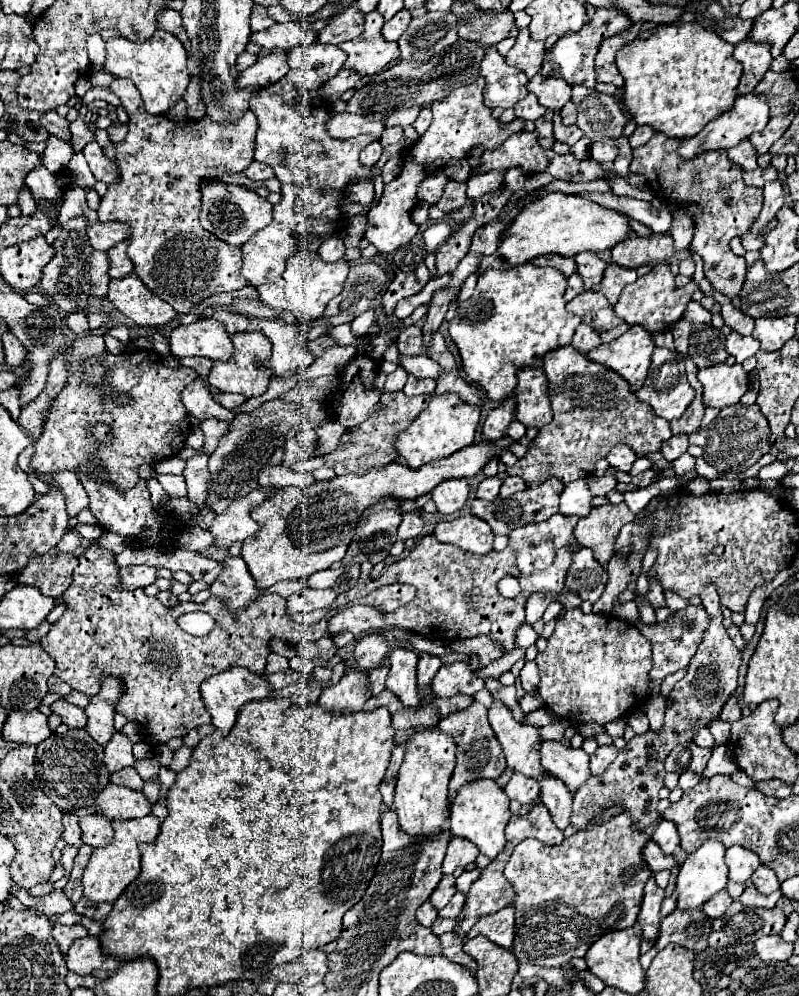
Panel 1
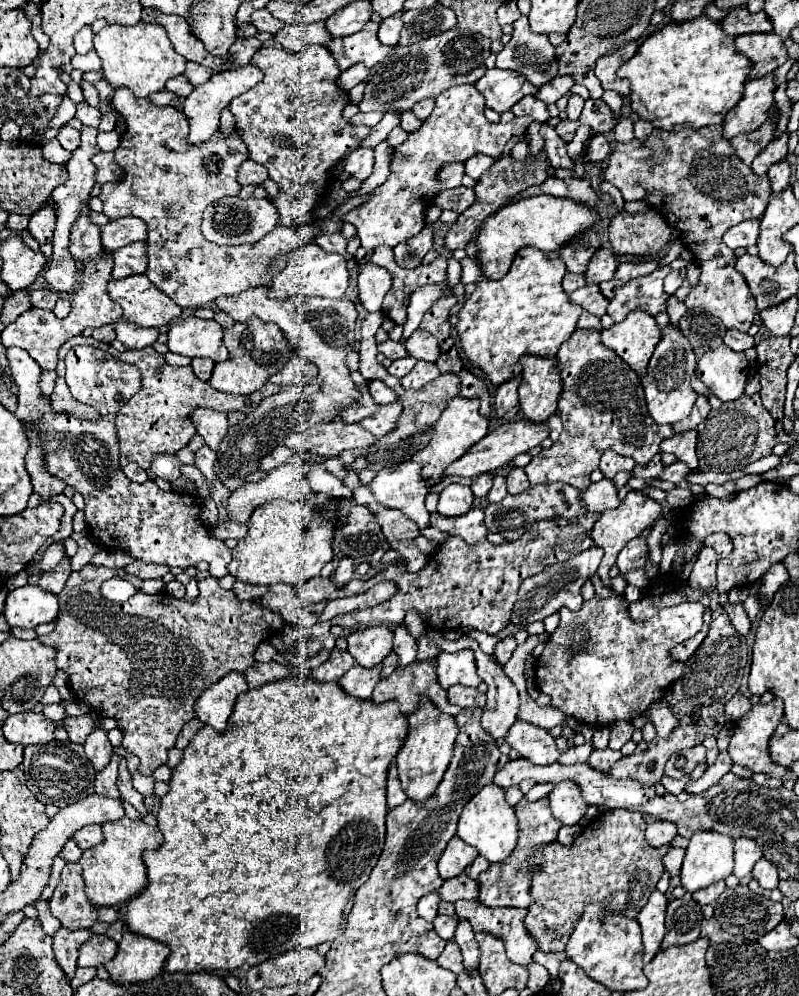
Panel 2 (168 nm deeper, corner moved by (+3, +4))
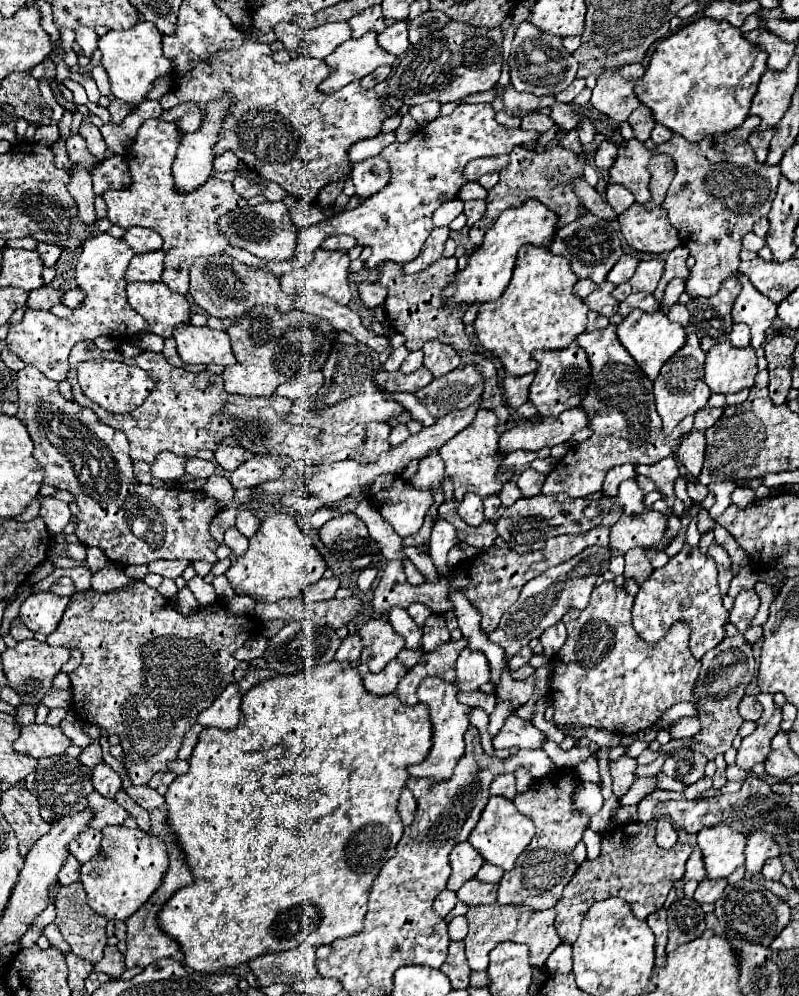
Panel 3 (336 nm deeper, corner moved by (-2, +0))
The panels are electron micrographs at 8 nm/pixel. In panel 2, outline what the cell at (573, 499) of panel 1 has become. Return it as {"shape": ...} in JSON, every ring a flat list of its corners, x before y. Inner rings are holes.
{"shape":[[602,479,598,483,590,483,590,487,586,491,580,491,580,503,592,513,602,513,606,509,612,509,612,507,620,505,616,493,618,491,612,485,612,481]]}

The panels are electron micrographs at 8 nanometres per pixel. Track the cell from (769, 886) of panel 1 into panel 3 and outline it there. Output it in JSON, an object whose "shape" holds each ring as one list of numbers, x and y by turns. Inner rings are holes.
{"shape":[[775,857,775,859,767,859,765,865,763,865,763,871,761,871,761,873,763,873,765,879,773,879,773,881,781,879,781,875,783,875,781,859,779,859,779,857]]}

